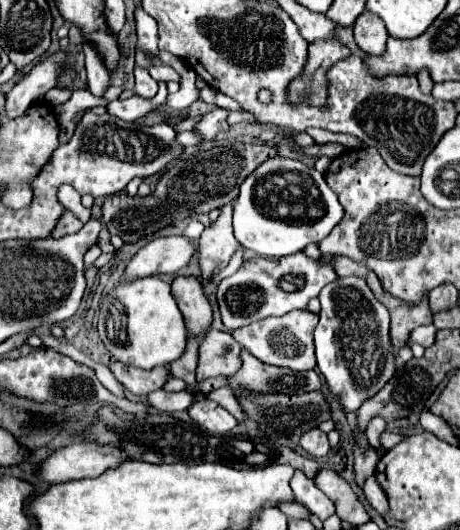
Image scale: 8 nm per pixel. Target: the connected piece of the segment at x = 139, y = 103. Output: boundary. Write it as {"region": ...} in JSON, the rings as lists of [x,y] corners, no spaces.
{"region":[[[159,84],[159,92],[157,96],[153,98],[139,98],[139,96],[133,96],[133,98],[127,98],[127,100],[113,100],[107,104],[107,112],[121,118],[121,120],[127,120],[127,122],[135,122],[143,116],[147,116],[149,112],[165,106],[165,100],[167,100],[167,88],[165,84]]]}

